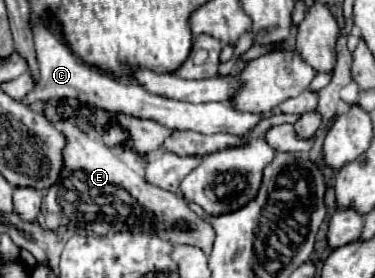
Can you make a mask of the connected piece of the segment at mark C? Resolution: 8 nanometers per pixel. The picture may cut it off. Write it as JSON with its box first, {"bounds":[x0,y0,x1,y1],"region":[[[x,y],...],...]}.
{"bounds":[22,22,264,134],"region":[[[38,22],[34,24],[34,44],[36,44],[36,56],[38,56],[38,66],[40,66],[40,82],[32,92],[28,92],[22,102],[24,104],[34,104],[34,102],[56,102],[60,98],[60,104],[56,106],[58,114],[64,116],[66,120],[76,120],[76,126],[84,132],[92,132],[92,120],[94,120],[94,106],[108,110],[108,112],[118,112],[134,118],[144,118],[144,120],[154,120],[166,128],[176,128],[176,130],[194,130],[202,134],[216,134],[216,132],[228,132],[228,134],[244,134],[246,130],[252,130],[264,116],[258,114],[248,114],[248,112],[238,112],[232,102],[204,102],[204,104],[192,104],[192,102],[180,102],[180,100],[168,100],[164,96],[148,94],[144,88],[134,86],[134,84],[120,84],[108,76],[102,76],[88,66],[80,64],[68,46],[64,46],[52,32],[48,32],[46,26],[40,26]]]}

